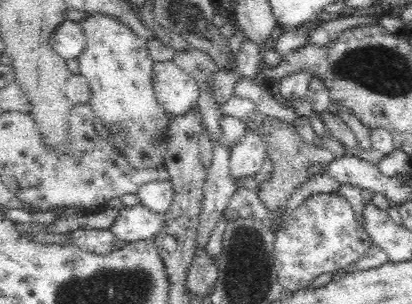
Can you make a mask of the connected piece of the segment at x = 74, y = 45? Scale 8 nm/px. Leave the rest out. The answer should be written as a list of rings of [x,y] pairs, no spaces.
[[[64,20],[49,39],[51,48],[62,59],[74,59],[85,46],[85,35],[79,22]]]

